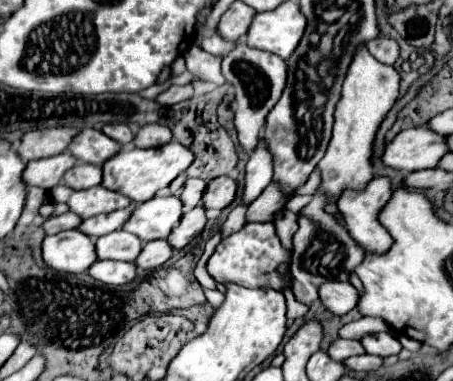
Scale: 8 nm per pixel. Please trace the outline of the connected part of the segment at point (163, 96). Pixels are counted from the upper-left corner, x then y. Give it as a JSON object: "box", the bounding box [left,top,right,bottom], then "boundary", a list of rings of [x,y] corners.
{"box":[157,85,193,105],"boundary":[[[171,85],[163,93],[157,95],[157,103],[161,105],[175,105],[179,101],[193,97],[193,85]]]}

